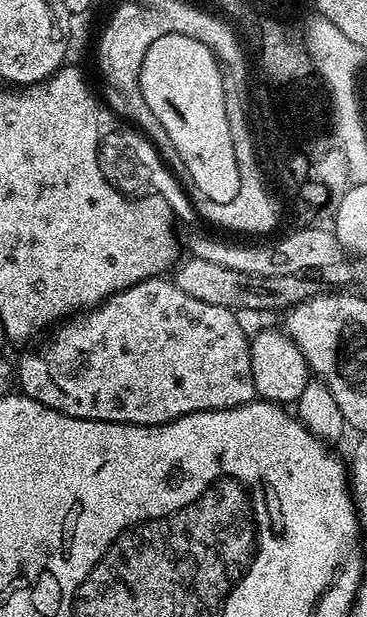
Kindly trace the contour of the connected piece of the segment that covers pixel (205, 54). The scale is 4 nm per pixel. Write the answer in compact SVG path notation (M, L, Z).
M162 34L144 56L138 83L152 116L164 124L164 132L172 139L172 148L180 152L180 160L184 160L184 168L188 168L196 188L208 200L228 204L240 192L242 177L238 167L240 150L234 145L228 124L218 55L201 37Z

